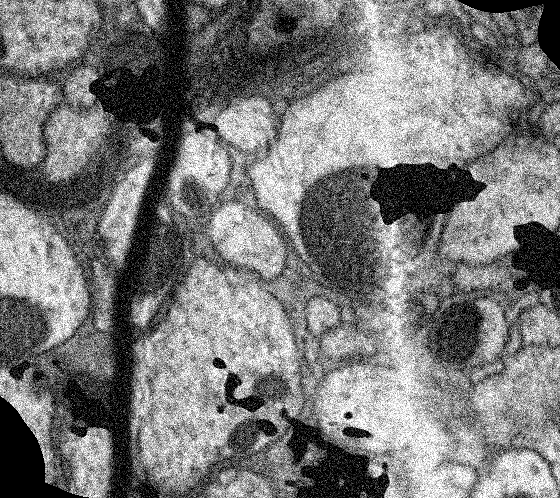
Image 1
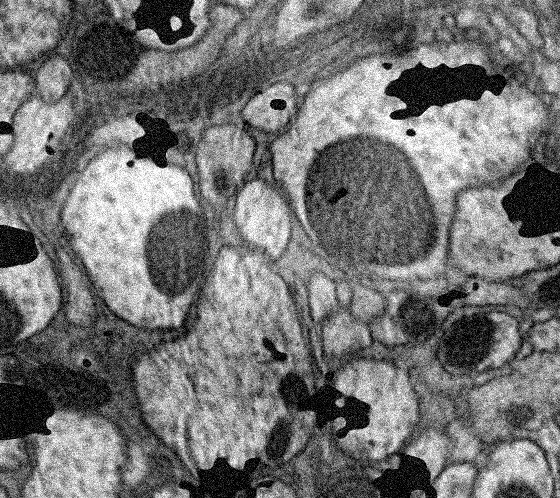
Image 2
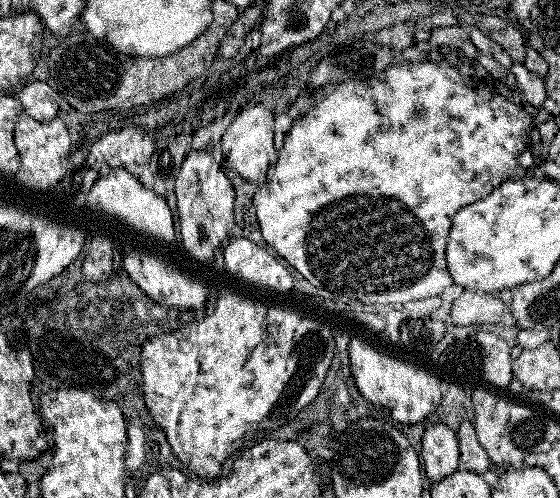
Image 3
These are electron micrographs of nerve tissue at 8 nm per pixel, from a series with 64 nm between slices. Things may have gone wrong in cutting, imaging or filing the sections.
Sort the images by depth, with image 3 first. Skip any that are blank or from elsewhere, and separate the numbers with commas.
3, 2, 1

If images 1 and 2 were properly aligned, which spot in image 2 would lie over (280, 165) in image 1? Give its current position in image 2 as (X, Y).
(297, 136)

